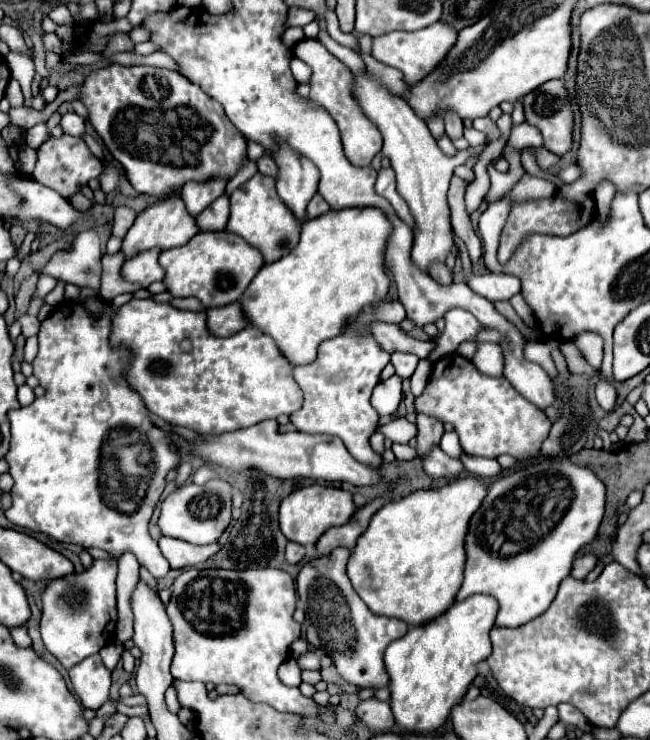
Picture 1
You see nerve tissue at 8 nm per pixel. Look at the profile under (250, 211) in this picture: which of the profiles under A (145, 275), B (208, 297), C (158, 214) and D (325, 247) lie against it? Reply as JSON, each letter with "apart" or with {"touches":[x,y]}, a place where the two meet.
{"A":"apart","B":{"touches":[247,242]},"C":"apart","D":{"touches":[291,249]}}

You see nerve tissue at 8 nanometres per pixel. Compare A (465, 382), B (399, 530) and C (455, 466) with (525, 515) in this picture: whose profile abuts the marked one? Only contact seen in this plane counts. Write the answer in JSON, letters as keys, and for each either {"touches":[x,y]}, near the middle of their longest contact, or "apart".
{"A":{"touches":[532,459]},"B":{"touches":[464,543]},"C":"apart"}

